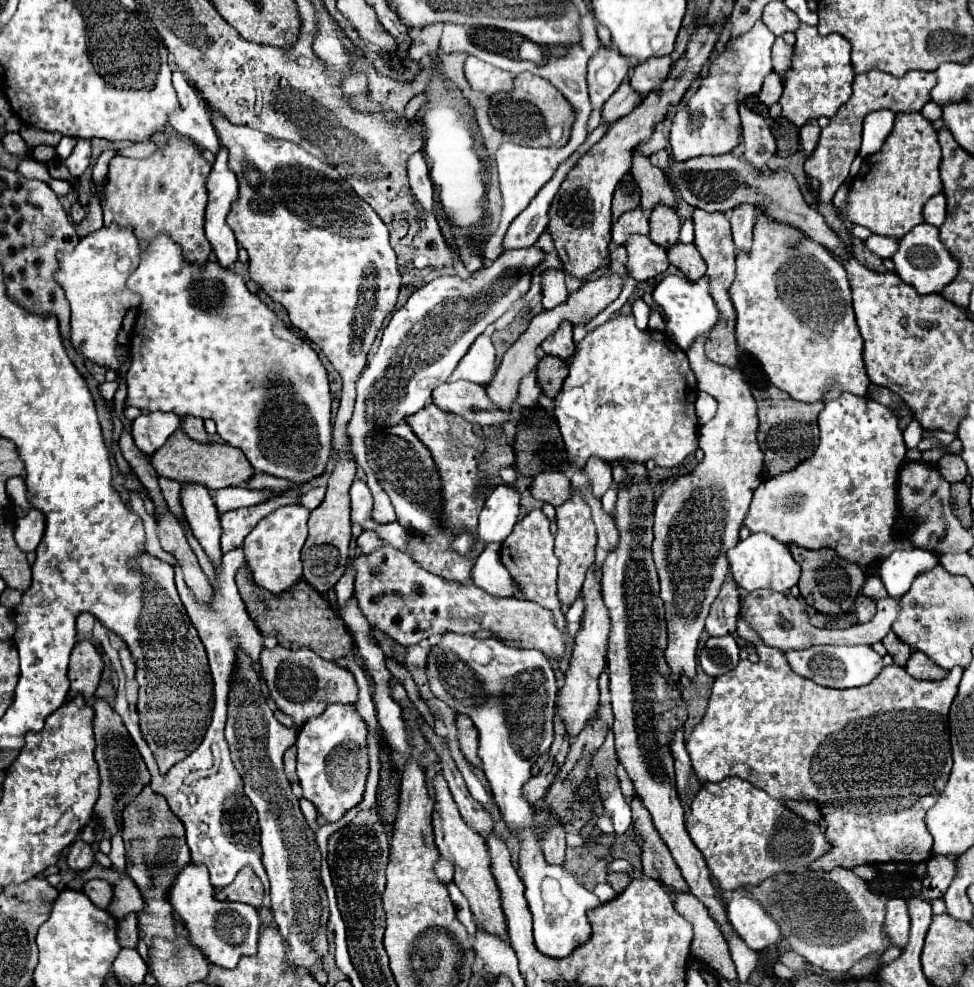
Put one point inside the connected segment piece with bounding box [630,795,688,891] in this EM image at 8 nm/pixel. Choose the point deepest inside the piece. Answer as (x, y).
(656, 859)

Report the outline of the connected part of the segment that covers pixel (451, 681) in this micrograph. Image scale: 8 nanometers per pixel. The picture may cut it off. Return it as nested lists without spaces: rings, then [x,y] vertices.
[[[446,633],[436,645],[432,645],[426,671],[432,693],[438,699],[442,699],[448,707],[452,707],[456,713],[468,715],[480,733],[478,755],[484,763],[484,775],[490,783],[494,803],[498,805],[510,833],[520,843],[518,873],[526,887],[524,895],[534,919],[536,947],[540,953],[548,957],[568,957],[576,947],[580,947],[590,939],[592,927],[586,921],[586,913],[600,907],[602,903],[592,891],[588,891],[578,881],[574,871],[566,869],[564,865],[552,865],[544,859],[540,839],[534,829],[534,809],[530,807],[530,803],[526,803],[526,799],[522,799],[522,783],[526,783],[526,779],[532,777],[530,769],[534,761],[542,751],[548,751],[552,745],[552,719],[558,695],[558,683],[554,679],[554,671],[548,659],[540,651],[524,651],[498,643],[498,639],[476,639],[472,635],[458,635],[458,633]]]

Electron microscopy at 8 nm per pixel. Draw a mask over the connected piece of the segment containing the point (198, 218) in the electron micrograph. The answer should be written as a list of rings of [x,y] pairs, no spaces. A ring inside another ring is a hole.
[[[172,137],[146,159],[116,155],[110,161],[104,187],[104,213],[118,227],[132,227],[138,239],[152,239],[156,233],[168,233],[184,251],[190,263],[204,265],[210,255],[210,243],[204,235],[204,211],[208,203],[206,179],[212,165],[202,159],[198,147],[184,139]]]

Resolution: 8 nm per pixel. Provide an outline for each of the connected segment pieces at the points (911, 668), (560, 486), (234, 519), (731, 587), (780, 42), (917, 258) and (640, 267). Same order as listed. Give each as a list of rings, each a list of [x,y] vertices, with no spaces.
[[[914,651],[910,655],[910,661],[906,663],[906,671],[914,677],[914,679],[928,679],[928,681],[938,681],[944,679],[948,675],[946,669],[938,667],[932,659],[928,659],[928,655],[924,655],[922,651]]]
[[[540,471],[532,477],[530,491],[536,499],[548,501],[556,507],[570,497],[570,481],[558,471]]]
[[[282,495],[268,499],[266,503],[258,503],[252,505],[248,509],[236,509],[236,511],[228,511],[220,515],[220,523],[222,523],[221,535],[221,551],[226,553],[230,549],[236,549],[244,543],[248,531],[264,517],[268,515],[268,511],[274,511],[278,505],[284,505]]]
[[[726,579],[706,619],[708,635],[710,637],[732,635],[736,631],[738,609],[740,609],[740,587],[732,579]]]
[[[782,37],[776,39],[776,43],[772,47],[772,65],[774,65],[774,71],[780,75],[780,79],[784,79],[786,71],[790,69],[792,51],[794,51],[794,47],[788,45]]]
[[[928,223],[914,227],[910,233],[906,233],[898,241],[898,251],[892,257],[892,261],[894,261],[894,273],[898,273],[898,277],[904,283],[914,285],[914,289],[920,295],[940,293],[956,277],[956,271],[958,271],[958,263],[950,257],[946,247],[940,243],[938,229],[928,225]]]
[[[630,235],[626,243],[622,245],[628,253],[626,269],[628,275],[636,281],[648,281],[650,277],[656,277],[668,269],[666,249],[658,247],[654,241],[648,239],[648,235]]]

